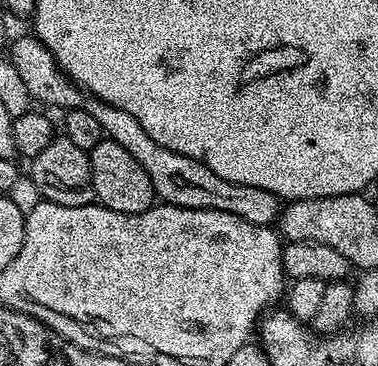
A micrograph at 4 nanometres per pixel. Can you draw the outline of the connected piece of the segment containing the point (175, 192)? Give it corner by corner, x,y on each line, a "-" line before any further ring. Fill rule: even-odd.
89,97
86,109
94,120
103,128
105,135
113,138
142,168
146,168
146,176
150,176
150,184
154,184
154,192
161,203
178,208
194,208
195,210
217,210
230,212
230,216
238,216
255,226
272,226
279,219
282,199
274,196
274,192
266,192
266,188
250,188
250,184
234,184
230,180
222,180
218,172
210,172
204,164
190,156
182,156
168,148
162,148
156,140
150,140
150,134
130,112
114,108
103,102
101,98

